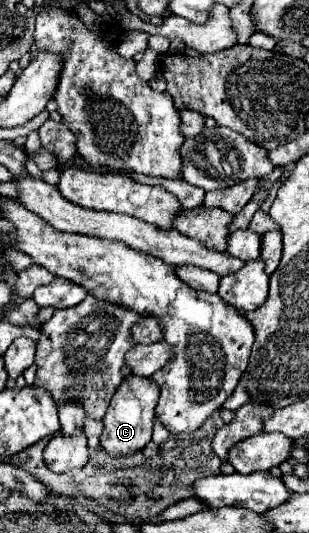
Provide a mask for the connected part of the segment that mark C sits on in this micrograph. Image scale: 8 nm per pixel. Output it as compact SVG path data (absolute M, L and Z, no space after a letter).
M128 376L124 384L116 390L116 394L110 400L110 406L104 416L104 432L100 436L100 446L110 454L110 456L130 456L140 450L150 442L152 438L152 426L154 426L154 408L158 404L160 390L156 384L152 384L148 378L138 378L138 376Z

